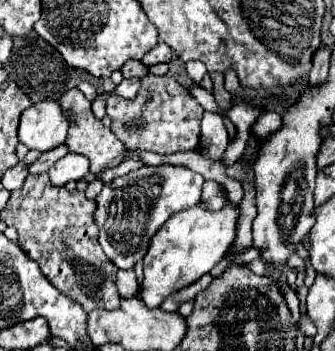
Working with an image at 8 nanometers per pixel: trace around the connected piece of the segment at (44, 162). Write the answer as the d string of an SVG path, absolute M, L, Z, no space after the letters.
M65 145L55 147L55 149L43 153L35 163L31 163L31 165L27 167L27 171L29 171L29 173L35 173L35 175L37 175L37 173L47 173L49 167L51 167L55 161L59 161L63 155L67 155L67 147L65 147Z

